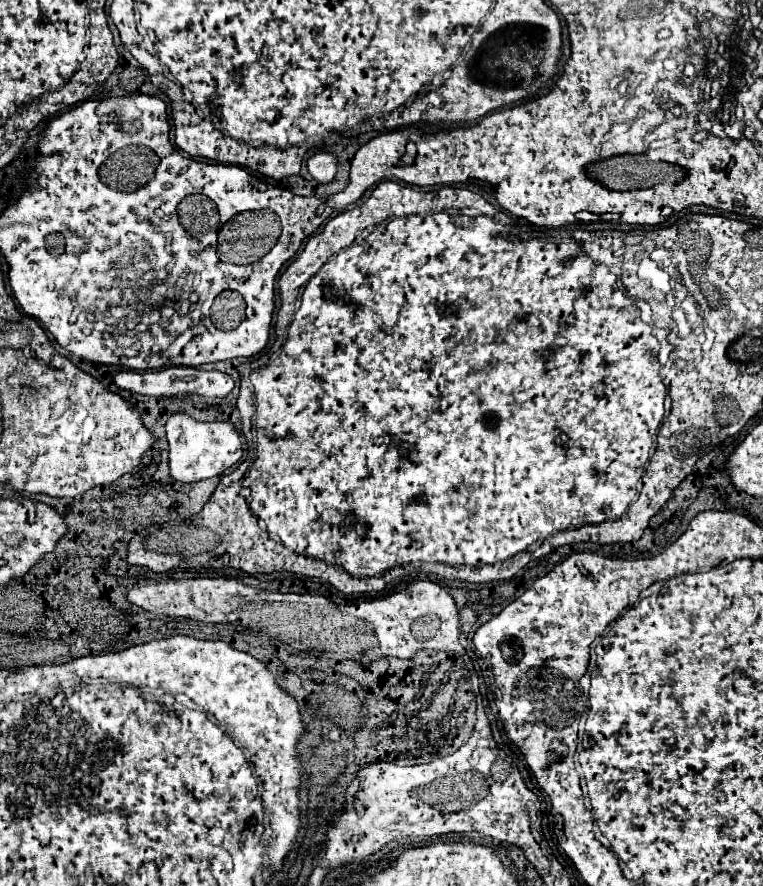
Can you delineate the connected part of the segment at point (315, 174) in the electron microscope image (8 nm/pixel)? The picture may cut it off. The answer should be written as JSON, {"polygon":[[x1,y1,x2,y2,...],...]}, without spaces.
{"polygon":[[315,153,307,161,307,169,317,183,331,183,337,173,337,157,331,153]]}

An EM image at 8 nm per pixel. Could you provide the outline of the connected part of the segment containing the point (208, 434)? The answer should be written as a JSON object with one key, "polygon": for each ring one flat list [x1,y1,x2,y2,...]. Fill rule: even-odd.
{"polygon":[[177,411,169,417,165,429,169,441,171,477,179,483,197,483,209,477,223,475,243,455,239,433,231,423,201,423,187,413]]}

